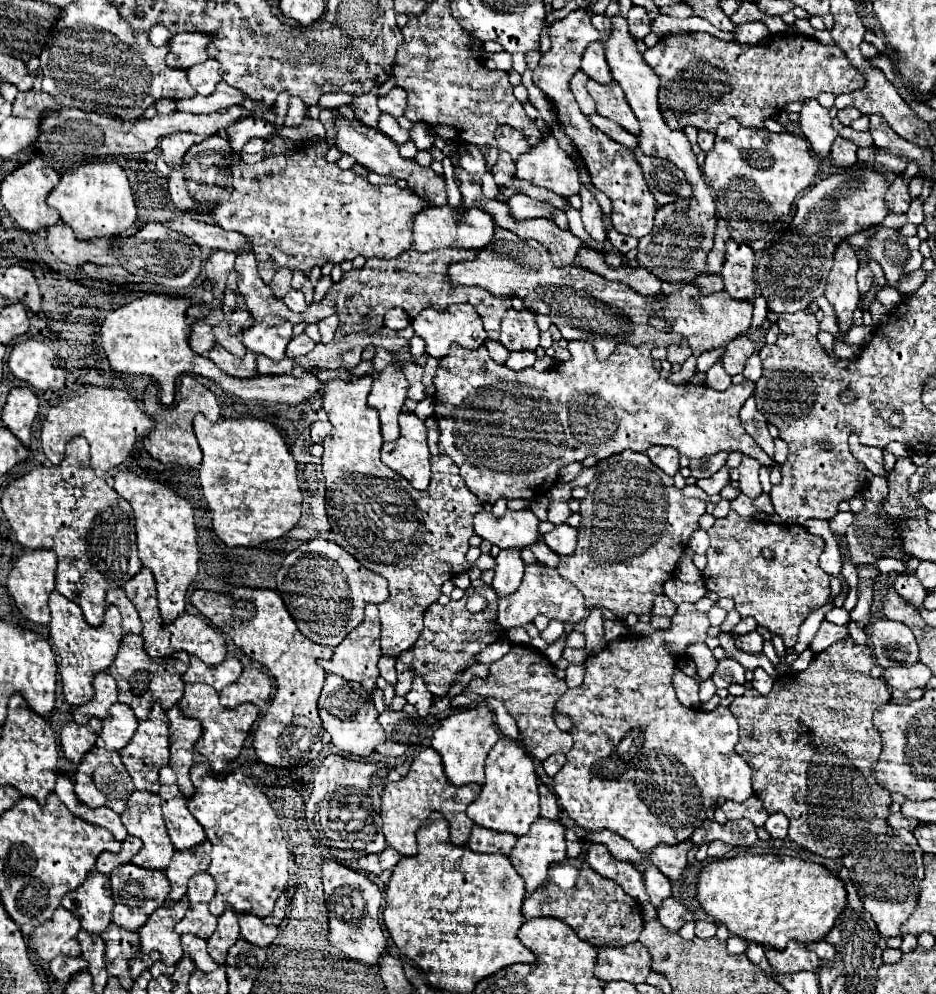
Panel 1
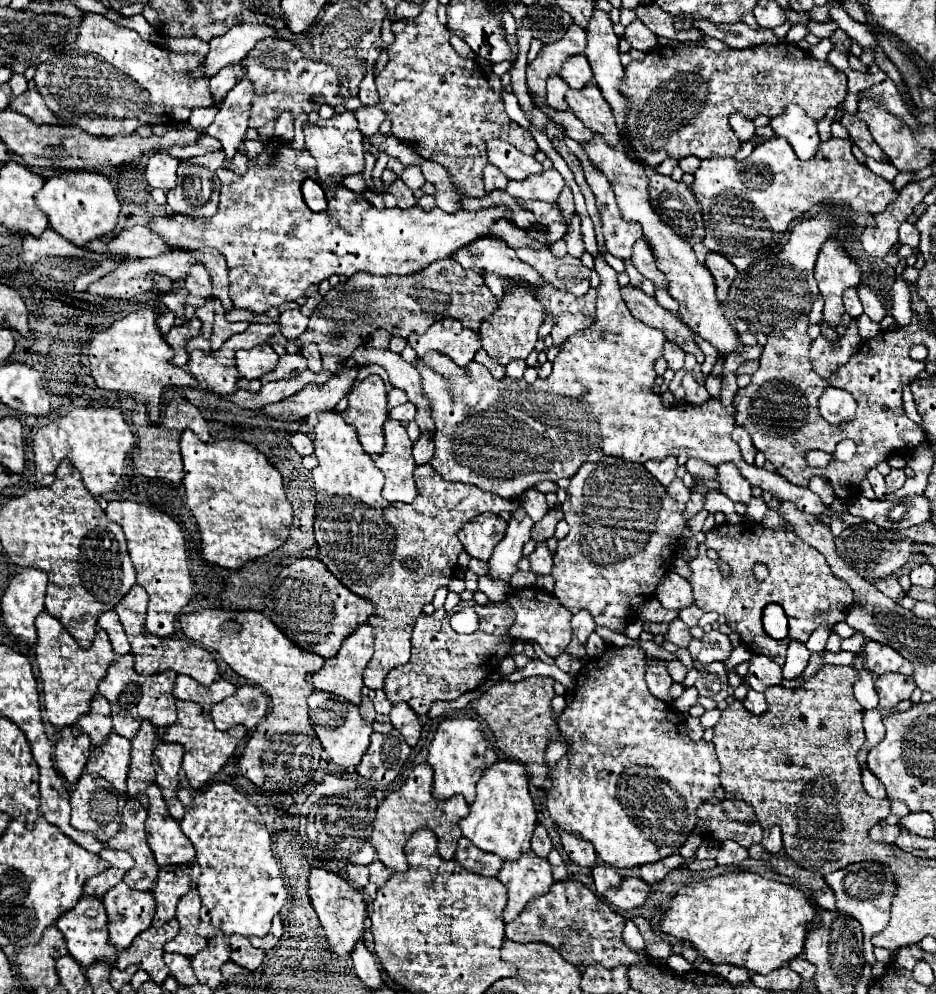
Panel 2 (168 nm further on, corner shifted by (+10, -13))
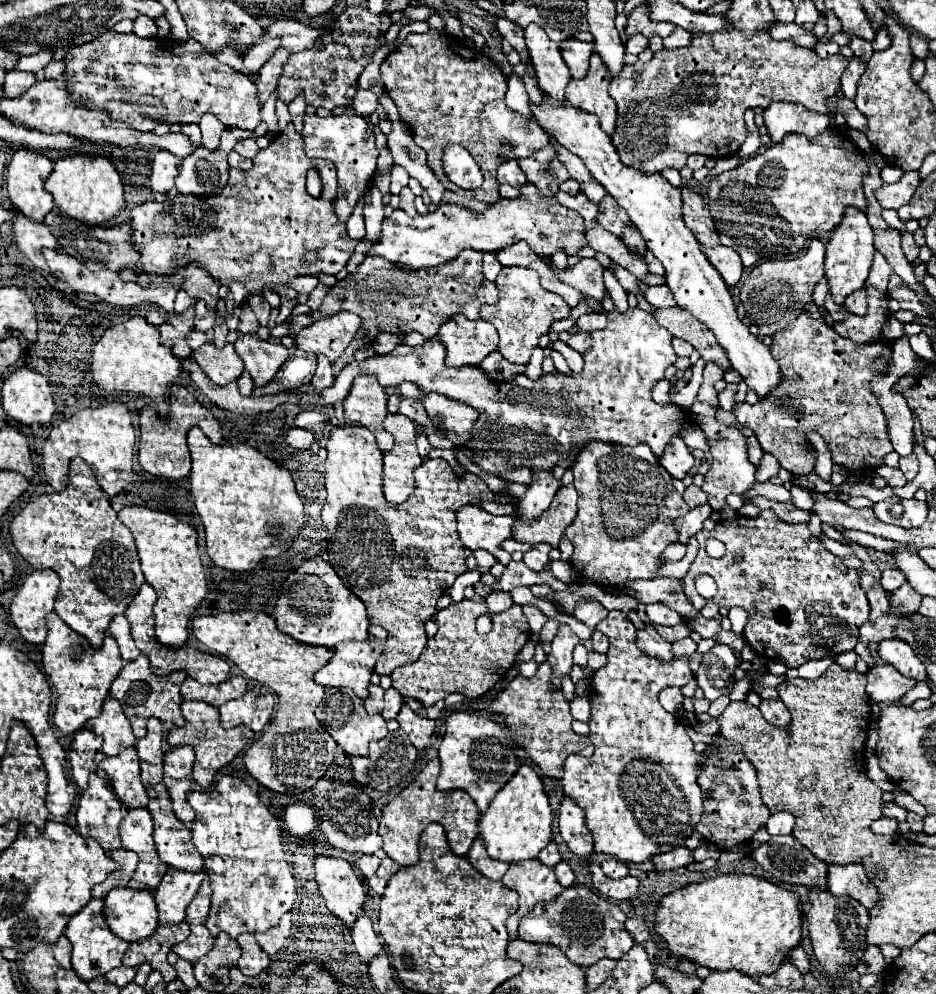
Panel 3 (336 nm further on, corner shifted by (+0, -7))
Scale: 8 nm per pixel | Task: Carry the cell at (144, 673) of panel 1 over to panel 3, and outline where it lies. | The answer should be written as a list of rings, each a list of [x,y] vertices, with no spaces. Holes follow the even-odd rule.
[[[140,654],[134,662],[124,664],[124,668],[120,670],[120,674],[110,686],[110,696],[114,696],[122,704],[124,714],[130,720],[132,732],[136,738],[142,738],[146,734],[146,722],[150,716],[156,716],[162,722],[172,722],[176,726],[182,726],[186,722],[180,712],[180,704],[182,704],[180,680],[184,680],[182,676],[186,674],[178,674],[178,676],[176,674],[170,674],[170,676],[152,674],[148,666],[148,658],[144,654]]]

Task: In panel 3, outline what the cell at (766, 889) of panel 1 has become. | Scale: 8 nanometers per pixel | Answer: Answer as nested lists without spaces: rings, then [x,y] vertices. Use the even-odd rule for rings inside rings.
[[[724,874],[698,884],[688,884],[662,898],[656,910],[656,932],[668,944],[668,950],[680,958],[692,960],[710,970],[738,970],[752,978],[774,974],[786,960],[786,954],[802,942],[802,910],[796,892],[774,882],[748,874]]]

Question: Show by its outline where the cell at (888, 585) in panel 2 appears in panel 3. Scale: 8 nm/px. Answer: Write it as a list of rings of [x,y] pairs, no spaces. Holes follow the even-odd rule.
[[[884,570],[882,572],[882,588],[884,590],[898,590],[898,586],[902,586],[906,582],[906,576],[900,570]]]

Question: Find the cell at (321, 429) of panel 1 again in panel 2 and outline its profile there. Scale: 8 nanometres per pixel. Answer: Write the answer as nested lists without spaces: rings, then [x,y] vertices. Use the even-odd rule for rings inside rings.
[[[300,432],[293,434],[290,444],[300,456],[307,456],[314,453],[313,442],[307,435]]]

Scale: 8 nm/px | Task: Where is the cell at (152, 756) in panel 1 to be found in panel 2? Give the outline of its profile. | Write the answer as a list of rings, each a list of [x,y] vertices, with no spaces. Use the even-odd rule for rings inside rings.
[[[144,720],[136,738],[132,740],[132,762],[128,772],[128,796],[140,798],[144,790],[154,784],[154,766],[152,752],[156,742],[156,728]]]

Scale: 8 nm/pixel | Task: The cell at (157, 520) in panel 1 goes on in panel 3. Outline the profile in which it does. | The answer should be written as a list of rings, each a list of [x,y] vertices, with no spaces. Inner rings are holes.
[[[124,506],[118,512],[118,518],[132,530],[146,582],[154,586],[158,594],[154,604],[158,642],[164,646],[184,646],[188,638],[190,614],[206,596],[206,578],[198,556],[196,530],[176,520],[168,512],[152,510],[146,506]]]

